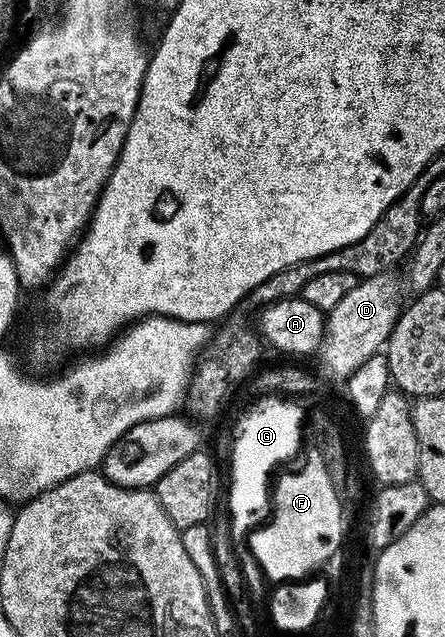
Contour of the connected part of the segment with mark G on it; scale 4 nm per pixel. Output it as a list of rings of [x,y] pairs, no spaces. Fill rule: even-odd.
[[[270,396],[260,399],[241,420],[239,432],[236,431],[232,441],[229,467],[231,474],[229,476],[229,525],[232,543],[238,544],[239,541],[246,539],[246,536],[252,531],[256,522],[262,521],[267,514],[268,506],[271,502],[271,477],[269,474],[273,468],[293,457],[301,442],[301,432],[303,430],[303,418],[305,410],[300,405],[300,401],[293,398],[280,396]]]

